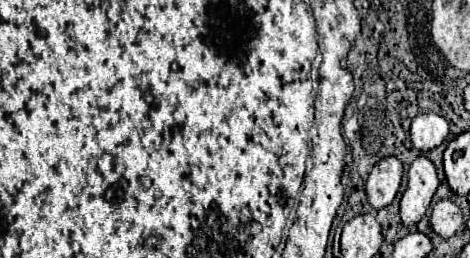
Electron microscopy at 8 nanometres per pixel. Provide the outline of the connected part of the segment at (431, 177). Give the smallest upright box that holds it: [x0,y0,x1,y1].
[401,155,439,225]

